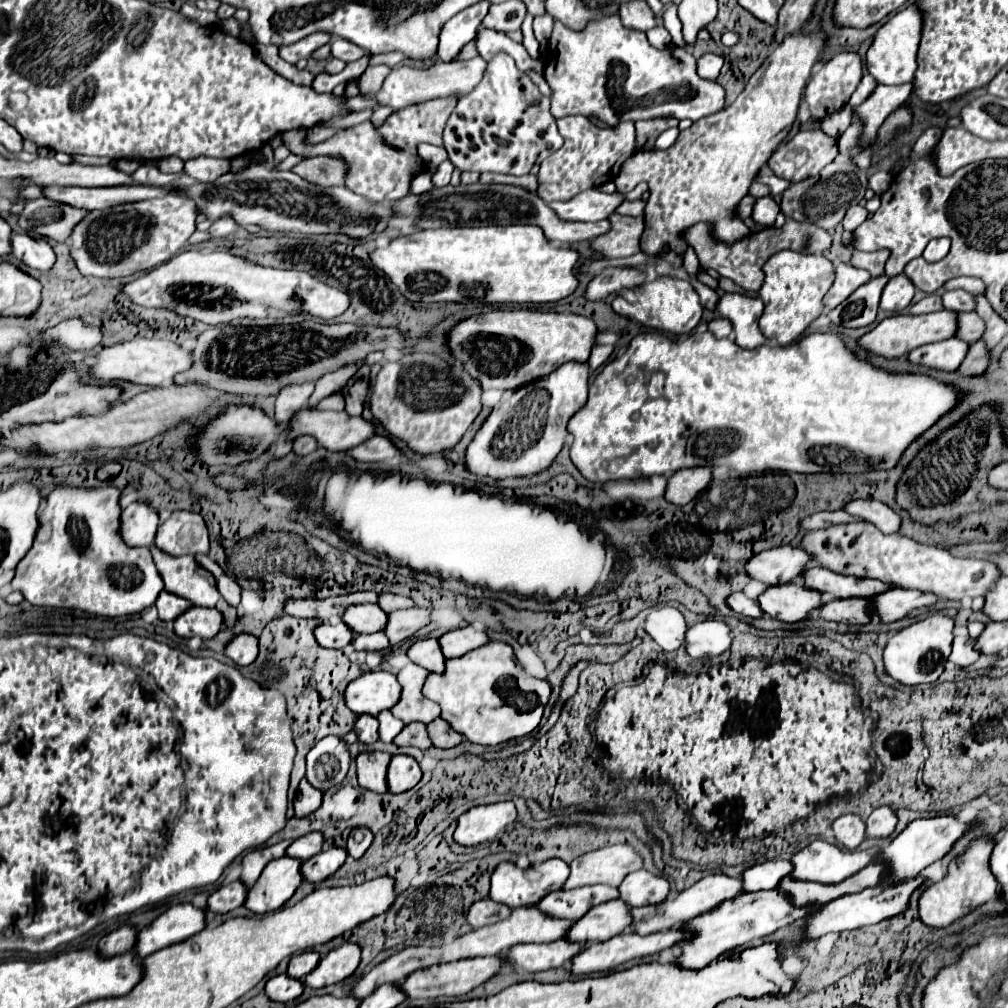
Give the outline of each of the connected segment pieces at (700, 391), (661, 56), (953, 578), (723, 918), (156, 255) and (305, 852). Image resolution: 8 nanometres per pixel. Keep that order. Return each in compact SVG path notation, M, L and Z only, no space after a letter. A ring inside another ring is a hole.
M708 331L678 341L664 333L640 333L622 357L602 369L588 391L586 405L568 423L568 431L574 435L570 457L588 481L602 483L704 465L728 465L738 473L770 469L794 473L888 471L896 467L912 441L958 407L964 393L956 385L928 375L878 369L856 357L836 333L810 333L786 347L762 345L760 349L742 349L732 339L716 339ZM628 375L636 375L636 381L626 383Z
M618 15L590 21L582 31L556 23L544 77L554 91L552 113L556 117L594 115L606 125L616 125L616 121L668 115L698 121L724 109L722 85L696 75L696 59L690 51L654 49L646 33L624 27Z
M852 523L824 531L812 531L810 535L804 537L800 547L808 549L812 557L816 557L818 565L832 569L834 573L872 577L872 579L888 581L890 585L902 589L930 591L940 595L942 599L952 599L952 601L986 595L1000 577L1000 569L990 561L958 559L952 557L946 549L916 543L914 539L902 537L900 533L884 535L872 523Z
M780 889L744 893L744 897L736 897L736 901L726 901L724 905L720 905L720 909L714 909L714 913L704 913L704 917L696 917L696 921L684 925L684 929L692 929L696 931L696 935L692 941L682 941L678 945L680 949L684 949L684 953L676 959L676 963L686 965L688 969L702 969L724 951L730 951L738 945L746 945L758 937L766 937L798 919L806 919L812 911L814 905L792 905L790 897Z
M166 195L158 199L146 199L138 203L124 203L116 205L112 209L96 209L90 211L74 229L70 239L66 241L70 247L70 257L74 259L76 267L86 277L128 277L142 271L150 271L162 263L166 263L170 257L174 257L180 249L172 247L184 247L188 237L196 231L196 203L192 203L188 197L182 195Z
M314 831L314 833L308 833L304 837L298 837L288 849L286 849L286 855L290 857L300 857L302 861L306 861L308 857L314 857L316 853L322 851L322 845L324 845L324 835L320 831Z

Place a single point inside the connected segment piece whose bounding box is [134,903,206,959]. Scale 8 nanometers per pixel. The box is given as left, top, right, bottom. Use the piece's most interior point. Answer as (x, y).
(178, 923)

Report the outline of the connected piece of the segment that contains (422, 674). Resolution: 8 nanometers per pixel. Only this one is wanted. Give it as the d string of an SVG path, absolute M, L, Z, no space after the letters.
M408 663L398 673L398 681L402 685L402 697L398 705L394 705L390 711L394 717L404 721L404 725L414 721L428 725L436 717L440 717L440 705L436 705L434 701L422 695L422 685L426 677L428 677L428 671L416 663Z

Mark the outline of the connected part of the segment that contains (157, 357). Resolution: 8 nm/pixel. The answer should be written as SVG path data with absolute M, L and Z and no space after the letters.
M132 339L126 343L104 347L96 355L96 363L86 367L84 371L90 375L90 379L98 381L130 381L138 385L150 385L150 387L162 387L172 381L172 377L190 365L190 351L178 347L172 341L160 341L160 339Z

